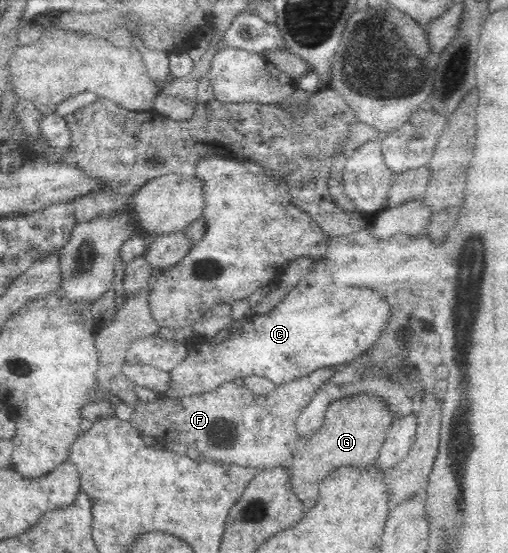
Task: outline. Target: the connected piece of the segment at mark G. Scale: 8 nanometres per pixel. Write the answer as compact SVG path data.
M360 394L360 396L336 400L328 408L324 426L310 436L304 452L300 454L300 458L296 458L300 462L294 462L290 468L290 484L296 496L302 500L304 510L310 510L312 504L316 504L320 482L332 470L340 466L354 466L364 470L378 458L378 450L384 444L384 440L376 440L376 438L386 438L386 430L395 418L378 398L379 396L371 394Z

